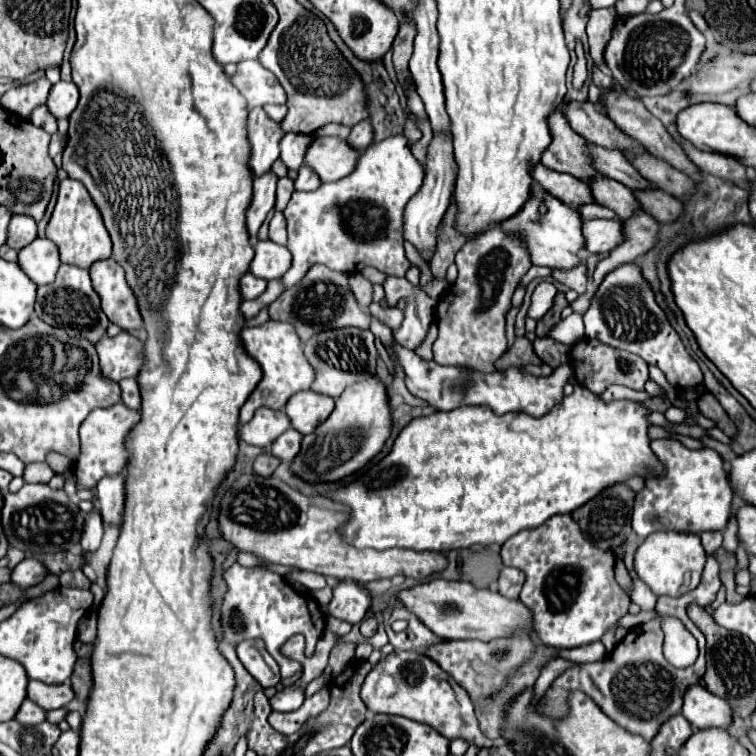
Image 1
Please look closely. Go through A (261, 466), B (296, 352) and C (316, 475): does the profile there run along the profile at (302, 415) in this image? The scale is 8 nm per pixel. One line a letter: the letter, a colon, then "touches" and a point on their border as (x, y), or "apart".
A: apart
B: touches (294, 394)
C: touches (324, 421)

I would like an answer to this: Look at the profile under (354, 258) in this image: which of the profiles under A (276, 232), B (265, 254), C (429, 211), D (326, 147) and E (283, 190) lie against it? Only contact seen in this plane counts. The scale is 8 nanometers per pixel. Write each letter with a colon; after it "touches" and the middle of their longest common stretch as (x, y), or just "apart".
A: touches (285, 228)
B: touches (291, 260)
C: touches (407, 202)
D: touches (347, 174)
E: touches (289, 200)

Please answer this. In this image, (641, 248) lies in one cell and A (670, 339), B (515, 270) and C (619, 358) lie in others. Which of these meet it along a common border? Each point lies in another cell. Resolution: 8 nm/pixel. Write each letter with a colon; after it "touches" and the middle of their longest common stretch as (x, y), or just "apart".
A: touches (615, 268)
B: apart
C: apart

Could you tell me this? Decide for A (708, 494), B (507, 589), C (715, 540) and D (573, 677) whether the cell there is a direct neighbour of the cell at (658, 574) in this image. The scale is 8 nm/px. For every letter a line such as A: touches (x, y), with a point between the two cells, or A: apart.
A: touches (670, 531)
B: apart
C: touches (702, 545)
D: touches (689, 590)

